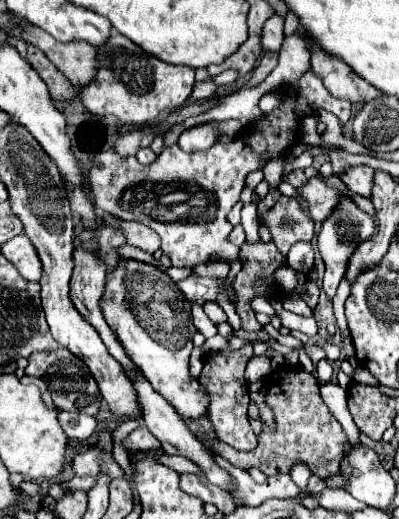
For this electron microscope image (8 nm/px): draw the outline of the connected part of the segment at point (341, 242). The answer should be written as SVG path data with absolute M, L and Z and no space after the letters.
M344 196L344 200L340 200L340 208L336 208L336 212L322 224L322 230L320 230L320 236L318 236L318 248L320 248L322 258L326 262L326 274L322 278L322 290L326 292L326 296L330 300L336 296L336 288L338 288L338 284L342 280L342 274L346 274L346 266L348 266L350 254L354 252L358 242L364 242L372 234L374 234L374 220L372 220L372 216L362 212L346 196Z

